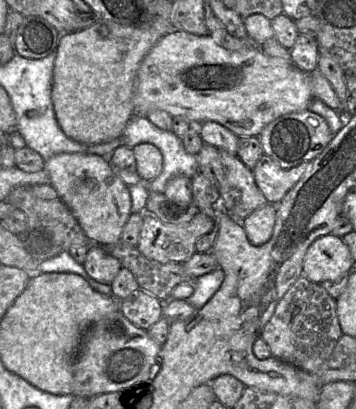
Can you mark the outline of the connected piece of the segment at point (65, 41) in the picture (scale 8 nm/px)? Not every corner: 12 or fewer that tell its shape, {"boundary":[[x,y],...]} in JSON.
{"boundary":[[100,22],[62,34],[51,91],[62,132],[121,137],[140,65],[171,30]]}

